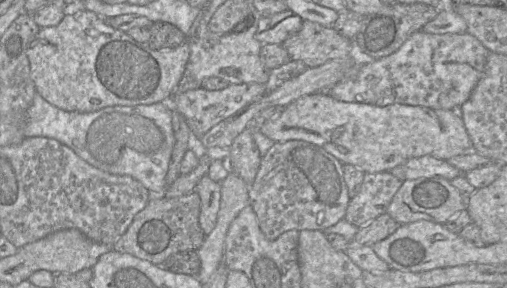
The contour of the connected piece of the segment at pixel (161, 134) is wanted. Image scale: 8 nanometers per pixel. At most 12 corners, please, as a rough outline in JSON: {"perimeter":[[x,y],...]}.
{"perimeter":[[36,92],[25,137],[165,195],[169,105],[69,112]]}

